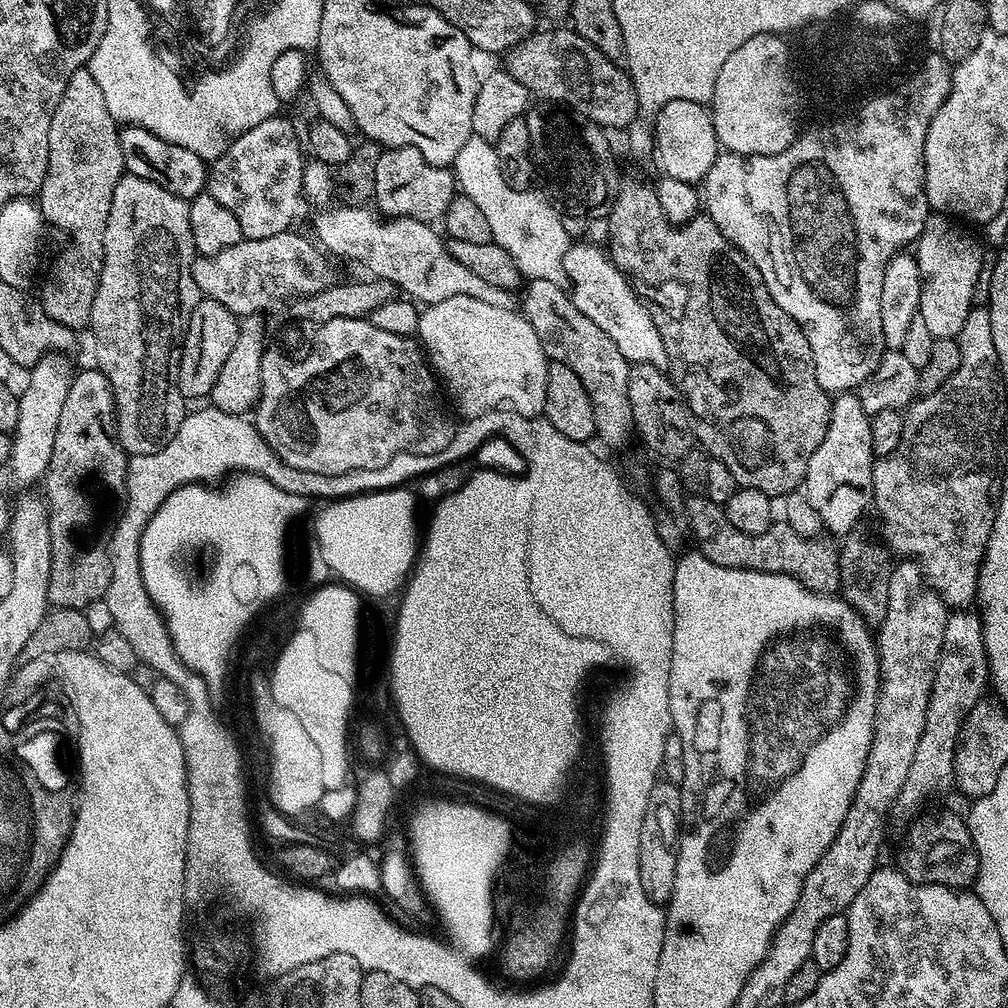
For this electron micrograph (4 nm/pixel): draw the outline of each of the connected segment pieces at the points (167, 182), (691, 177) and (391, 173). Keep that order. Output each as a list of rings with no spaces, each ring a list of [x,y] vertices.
[[[124,126],[119,129],[119,133],[127,175],[146,178],[146,182],[155,182],[162,186],[162,190],[170,190],[170,194],[178,194],[178,198],[189,202],[205,191],[209,169],[201,156],[182,146],[174,146],[158,138],[158,134],[150,134],[145,128]]]
[[[678,98],[674,102],[666,102],[666,106],[658,110],[654,124],[656,132],[654,131],[652,136],[652,147],[661,173],[670,178],[678,178],[678,182],[699,185],[710,166],[714,166],[716,157],[722,152],[720,139],[714,130],[711,111],[704,104]]]
[[[389,148],[381,151],[376,163],[374,190],[375,207],[385,217],[436,222],[443,217],[452,197],[457,195],[458,185],[451,167],[426,162],[417,148]]]

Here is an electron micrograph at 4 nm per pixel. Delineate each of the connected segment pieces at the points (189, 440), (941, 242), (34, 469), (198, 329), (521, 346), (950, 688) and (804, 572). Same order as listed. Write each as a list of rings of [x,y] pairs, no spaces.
[[[211,406],[200,408],[197,412],[189,411],[178,426],[178,434],[174,434],[174,438],[170,438],[170,442],[162,446],[162,450],[154,454],[128,456],[126,499],[116,522],[116,529],[112,531],[112,540],[106,546],[112,563],[108,592],[116,592],[122,608],[128,608],[128,622],[134,622],[138,626],[140,622],[144,622],[144,626],[154,628],[154,632],[165,634],[162,636],[164,640],[170,640],[164,624],[160,624],[152,610],[144,580],[139,579],[136,571],[136,552],[142,535],[140,528],[144,527],[144,519],[148,519],[148,513],[156,508],[161,497],[171,492],[172,488],[184,485],[185,481],[194,481],[196,477],[217,475],[225,468],[232,467],[254,468],[278,480],[280,474],[288,478],[288,471],[292,468],[276,457],[276,453],[260,436],[251,419],[226,414]]]
[[[943,214],[929,215],[924,224],[928,244],[920,242],[914,248],[927,296],[921,299],[920,316],[937,340],[950,340],[959,336],[962,322],[966,322],[966,314],[970,314],[974,307],[977,273],[982,268],[980,256],[976,253],[975,238],[959,227],[963,228],[955,219]]]
[[[49,354],[41,358],[32,365],[27,373],[28,385],[25,386],[24,392],[19,393],[18,426],[11,437],[10,467],[12,466],[13,478],[20,484],[39,485],[43,481],[44,471],[50,466],[50,454],[54,454],[54,434],[58,431],[58,418],[62,415],[62,406],[66,403],[70,383],[70,376],[67,376],[68,364],[64,360],[67,359],[60,354]]]
[[[201,298],[198,306],[194,306],[194,314],[188,323],[188,329],[184,335],[183,351],[193,360],[196,365],[192,372],[181,370],[178,374],[178,390],[183,394],[185,401],[200,400],[211,397],[214,382],[218,382],[218,370],[226,363],[226,358],[230,358],[230,350],[238,342],[238,330],[240,320],[226,306],[217,300]]]
[[[454,297],[447,298],[445,301],[437,304],[429,304],[420,313],[420,330],[418,333],[419,343],[422,345],[423,351],[426,353],[426,359],[435,375],[442,381],[443,387],[446,389],[447,395],[452,395],[451,403],[456,403],[455,411],[461,412],[464,418],[473,416],[481,416],[487,412],[494,412],[500,409],[511,410],[517,412],[520,416],[536,418],[544,411],[544,403],[546,402],[546,378],[548,377],[549,359],[548,355],[542,350],[542,342],[538,342],[538,334],[534,334],[534,326],[530,326],[530,322],[519,311],[510,309],[498,309],[490,306],[489,303],[478,302],[475,298]]]
[[[972,610],[953,611],[942,634],[942,650],[934,674],[934,686],[930,690],[930,702],[926,706],[926,726],[922,738],[918,738],[918,750],[914,750],[910,774],[906,774],[906,782],[896,799],[895,815],[916,816],[931,796],[953,791],[956,783],[954,758],[960,731],[964,729],[964,719],[972,707],[985,695],[989,680],[979,615]]]
[[[703,494],[685,495],[682,508],[688,511],[695,547],[703,556],[710,558],[710,562],[727,568],[786,574],[805,584],[812,592],[839,593],[840,554],[837,545],[831,544],[831,539],[811,540],[811,535],[794,530],[791,524],[783,522],[773,522],[762,534],[742,534],[742,530],[726,518],[723,507]]]

